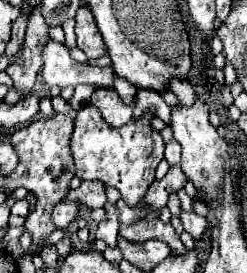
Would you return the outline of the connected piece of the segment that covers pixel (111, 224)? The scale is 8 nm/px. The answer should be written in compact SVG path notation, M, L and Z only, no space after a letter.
M107 202L103 208L107 212L107 219L99 224L99 228L97 228L95 234L97 234L99 240L105 240L107 246L115 248L117 246L119 229L117 206L111 204L111 202Z

